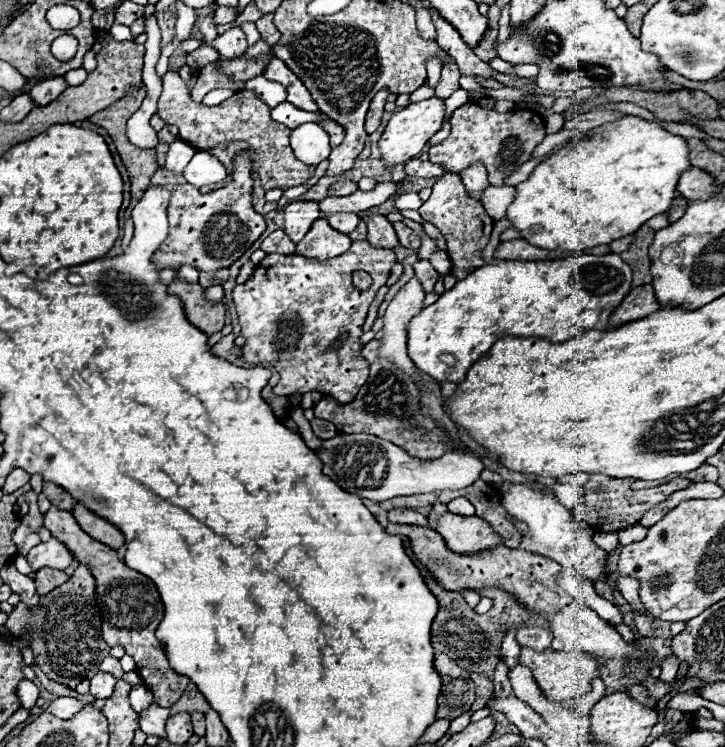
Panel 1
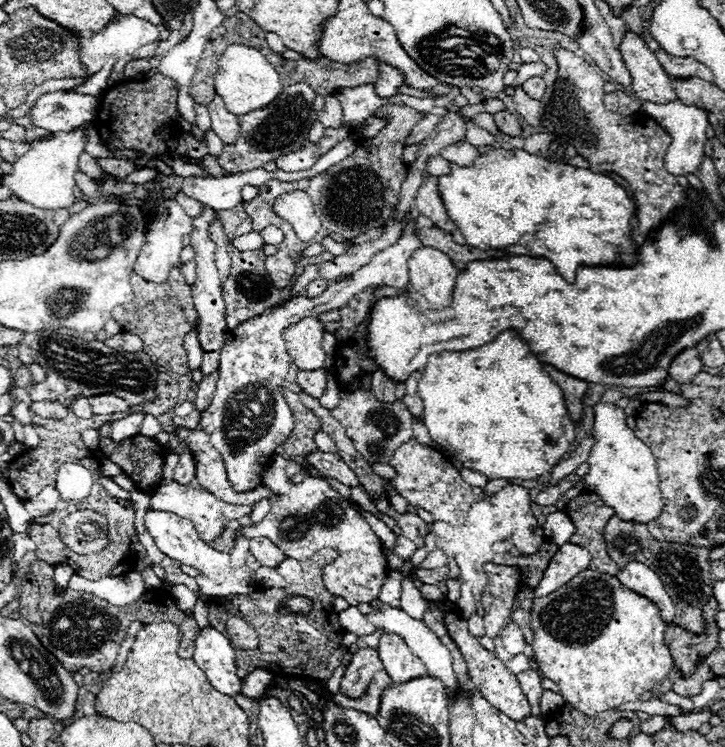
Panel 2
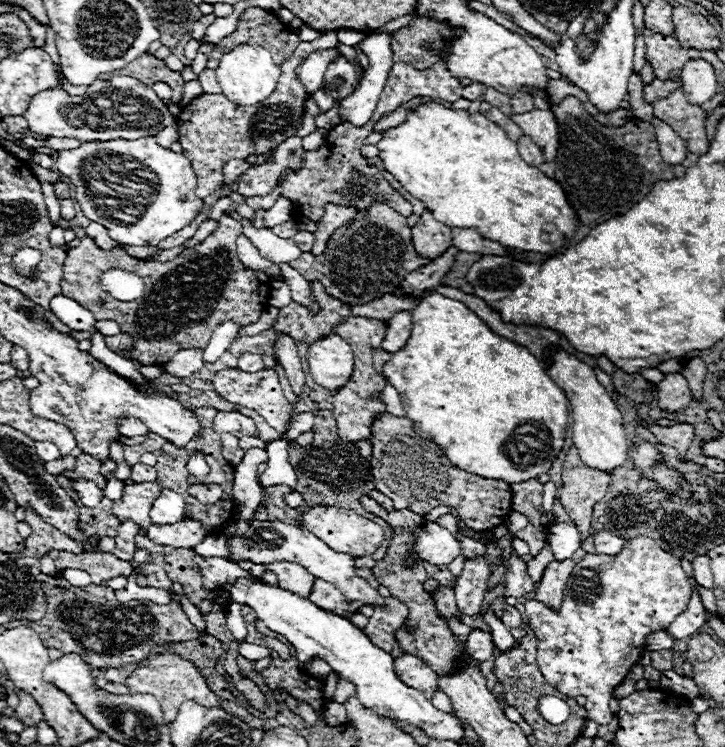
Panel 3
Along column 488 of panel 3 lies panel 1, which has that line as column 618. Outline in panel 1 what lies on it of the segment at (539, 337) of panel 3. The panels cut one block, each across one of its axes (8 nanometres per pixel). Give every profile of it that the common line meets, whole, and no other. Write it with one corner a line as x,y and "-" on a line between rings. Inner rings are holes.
650,284
632,288
630,294
622,300
622,304
616,308
616,312
612,312
608,328
618,328
620,324
628,324
630,320
644,318
652,314
656,308
660,308
660,304
656,302
656,296

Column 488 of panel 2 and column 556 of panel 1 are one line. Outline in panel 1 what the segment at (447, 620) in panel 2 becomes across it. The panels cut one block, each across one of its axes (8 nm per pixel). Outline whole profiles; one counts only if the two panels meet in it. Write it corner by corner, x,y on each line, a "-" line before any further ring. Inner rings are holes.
522,648
520,664
526,666
532,672
536,684
540,686
544,696
548,696
552,702
576,700
576,696
582,696
584,692
590,692
592,690
590,680
600,676
596,660
590,658
588,654
584,654
582,650
576,650
576,652
552,652
552,650
534,652
530,648

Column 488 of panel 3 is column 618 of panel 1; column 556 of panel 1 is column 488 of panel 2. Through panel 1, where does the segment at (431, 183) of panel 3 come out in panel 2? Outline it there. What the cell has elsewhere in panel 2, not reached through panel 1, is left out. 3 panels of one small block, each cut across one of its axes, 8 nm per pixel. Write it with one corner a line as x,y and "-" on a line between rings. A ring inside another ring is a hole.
492,148
486,154
480,154
472,166
458,166
450,162
450,174
438,176
438,192
450,220
462,232
468,246
480,250
502,248
510,254
548,258
558,274
562,274
568,282
574,282
576,268
580,264
630,266
636,260
636,246
630,240
630,218
636,204
628,198
622,186
604,174
548,162
546,158
524,150

